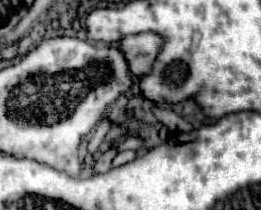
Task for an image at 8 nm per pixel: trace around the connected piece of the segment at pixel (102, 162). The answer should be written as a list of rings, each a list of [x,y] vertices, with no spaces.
[[[112,144],[110,150],[104,152],[104,154],[96,160],[96,164],[94,164],[94,172],[98,172],[98,174],[100,174],[100,172],[108,172],[108,170],[112,168],[110,164],[112,164],[112,158],[114,158],[116,154],[118,154],[118,144]]]

